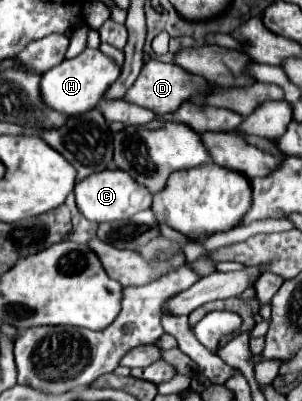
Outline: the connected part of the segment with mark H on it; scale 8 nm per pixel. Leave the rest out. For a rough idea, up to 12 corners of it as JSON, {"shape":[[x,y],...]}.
{"shape":[[98,49],[40,77],[48,109],[80,115],[94,109],[120,75]]}

